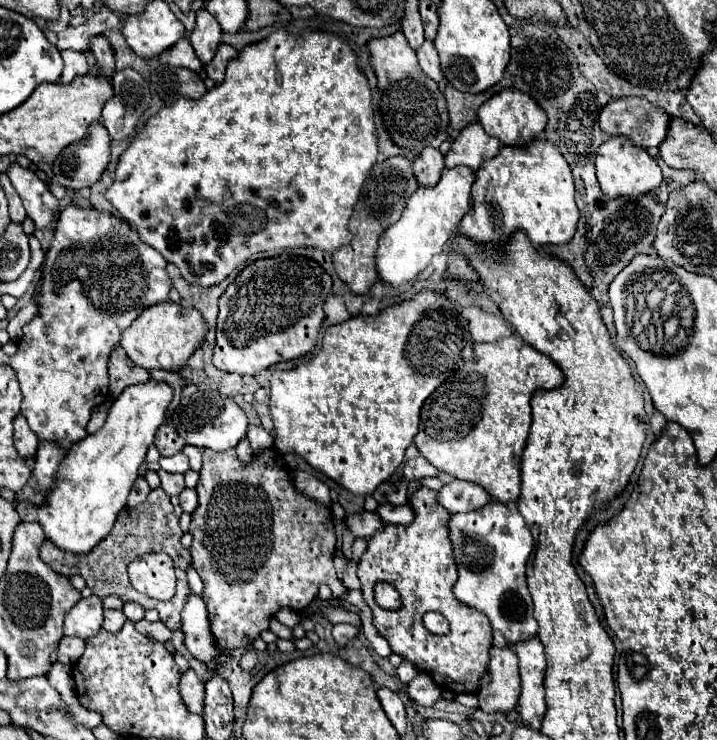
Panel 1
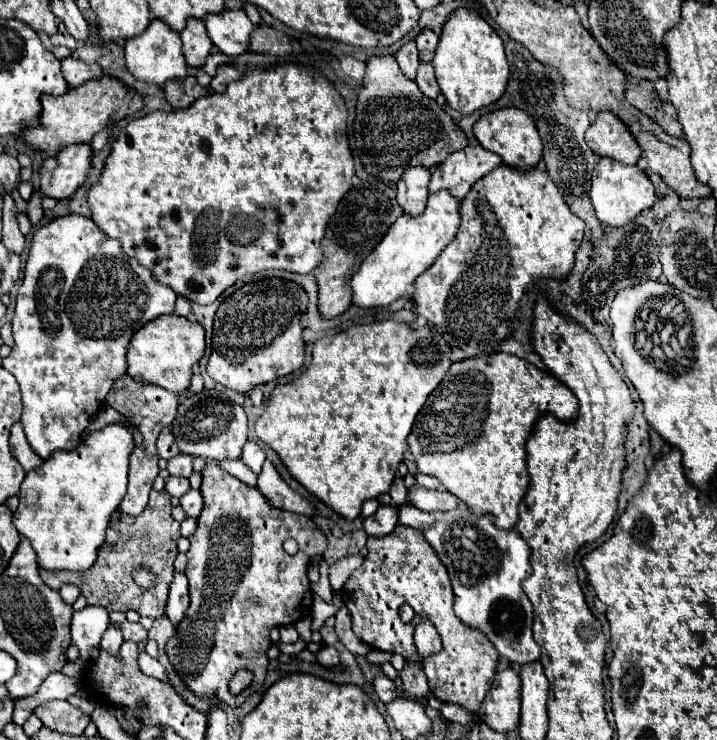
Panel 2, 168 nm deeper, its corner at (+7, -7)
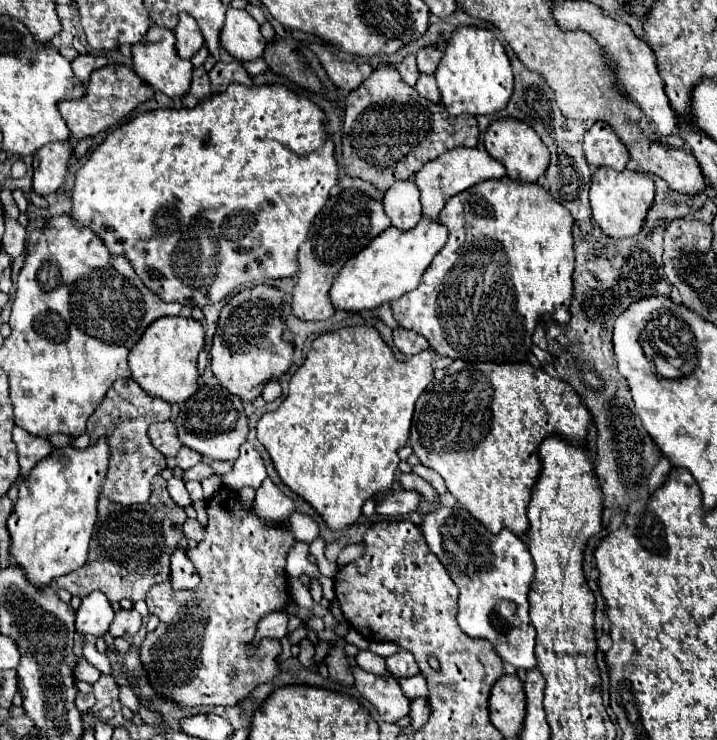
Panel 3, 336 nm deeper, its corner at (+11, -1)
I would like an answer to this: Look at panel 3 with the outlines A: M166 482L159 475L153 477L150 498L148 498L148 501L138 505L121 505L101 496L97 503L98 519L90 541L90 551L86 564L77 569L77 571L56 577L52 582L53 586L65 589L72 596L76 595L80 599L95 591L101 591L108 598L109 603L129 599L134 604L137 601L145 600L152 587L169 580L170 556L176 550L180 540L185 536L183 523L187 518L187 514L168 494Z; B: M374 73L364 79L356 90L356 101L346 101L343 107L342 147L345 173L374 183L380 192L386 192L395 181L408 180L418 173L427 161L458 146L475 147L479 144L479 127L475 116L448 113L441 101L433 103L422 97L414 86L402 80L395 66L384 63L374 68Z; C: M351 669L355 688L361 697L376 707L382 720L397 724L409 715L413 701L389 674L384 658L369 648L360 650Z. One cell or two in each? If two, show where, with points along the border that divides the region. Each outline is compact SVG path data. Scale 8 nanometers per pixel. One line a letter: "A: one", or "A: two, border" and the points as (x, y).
A: one
B: one
C: two, border (354, 665), (378, 676), (389, 675)

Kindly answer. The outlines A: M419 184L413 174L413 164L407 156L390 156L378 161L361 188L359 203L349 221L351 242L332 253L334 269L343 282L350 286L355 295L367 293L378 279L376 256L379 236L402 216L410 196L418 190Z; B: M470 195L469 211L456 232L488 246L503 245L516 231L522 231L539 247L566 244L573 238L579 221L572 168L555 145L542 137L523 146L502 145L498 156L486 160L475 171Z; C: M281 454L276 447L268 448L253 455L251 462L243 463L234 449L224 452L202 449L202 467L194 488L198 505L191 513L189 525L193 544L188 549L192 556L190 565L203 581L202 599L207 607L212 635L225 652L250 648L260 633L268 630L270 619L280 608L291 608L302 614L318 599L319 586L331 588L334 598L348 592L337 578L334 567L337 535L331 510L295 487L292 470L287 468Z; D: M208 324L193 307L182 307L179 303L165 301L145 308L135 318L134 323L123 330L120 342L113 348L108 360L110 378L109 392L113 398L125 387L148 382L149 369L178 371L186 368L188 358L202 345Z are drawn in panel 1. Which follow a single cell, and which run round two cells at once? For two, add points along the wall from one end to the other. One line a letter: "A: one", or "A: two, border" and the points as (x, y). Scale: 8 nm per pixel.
A: one
B: one
C: one
D: two, border (117, 343), (131, 360), (148, 370)

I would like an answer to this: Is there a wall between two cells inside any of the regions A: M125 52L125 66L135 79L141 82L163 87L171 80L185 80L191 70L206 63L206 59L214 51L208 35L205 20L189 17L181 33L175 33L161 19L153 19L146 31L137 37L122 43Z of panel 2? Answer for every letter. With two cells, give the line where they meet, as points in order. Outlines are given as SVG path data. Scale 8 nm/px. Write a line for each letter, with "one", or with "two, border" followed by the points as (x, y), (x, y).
A: two, border (179, 34), (182, 54), (190, 70)

